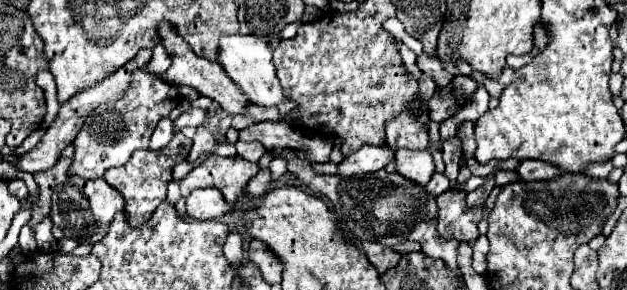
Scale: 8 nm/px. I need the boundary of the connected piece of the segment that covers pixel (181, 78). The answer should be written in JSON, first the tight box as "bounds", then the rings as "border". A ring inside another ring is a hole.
{"bounds":[159,23,249,115],"border":[[[161,23],[159,25],[159,35],[163,37],[163,45],[165,45],[165,49],[167,49],[167,53],[171,55],[171,59],[173,59],[173,65],[163,73],[163,79],[165,81],[169,81],[169,83],[173,83],[173,85],[191,85],[191,87],[195,87],[201,95],[207,95],[207,97],[211,97],[215,103],[219,103],[225,111],[229,111],[229,113],[233,113],[233,115],[237,115],[237,113],[243,113],[243,107],[249,103],[247,101],[247,97],[243,97],[241,95],[241,91],[239,91],[239,87],[231,81],[231,77],[227,77],[227,73],[225,73],[225,69],[217,63],[217,61],[207,61],[205,57],[197,57],[193,51],[191,51],[191,47],[183,41],[183,39],[179,39],[177,35],[175,35],[175,29],[171,29],[173,25],[169,23]]]}

